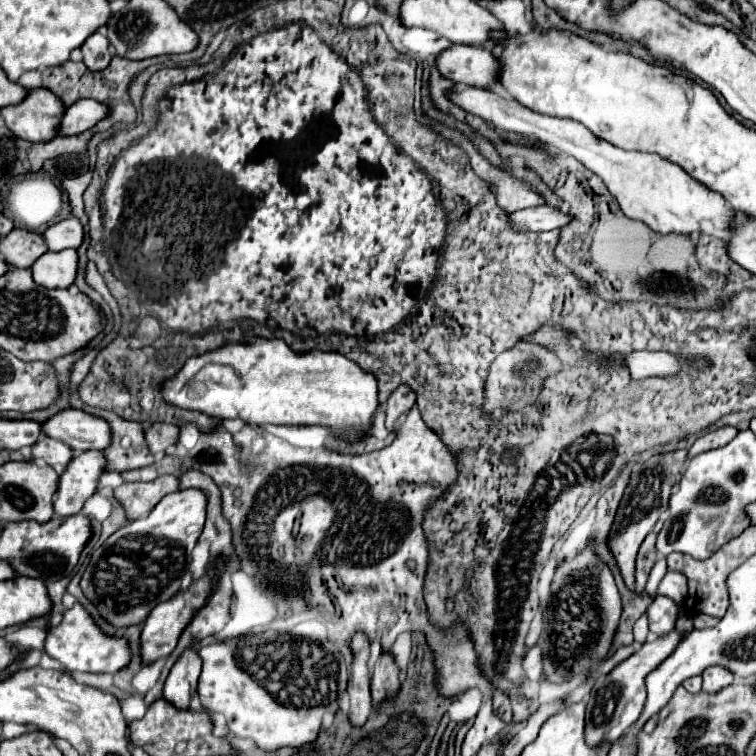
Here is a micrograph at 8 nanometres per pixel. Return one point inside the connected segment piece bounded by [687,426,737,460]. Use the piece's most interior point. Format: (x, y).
(720, 437)

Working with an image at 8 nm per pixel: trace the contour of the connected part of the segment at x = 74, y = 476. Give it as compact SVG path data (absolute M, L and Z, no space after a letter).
M81 452L67 464L65 472L59 476L59 486L55 492L55 516L73 516L83 508L83 502L95 492L97 480L103 472L105 458L103 452Z

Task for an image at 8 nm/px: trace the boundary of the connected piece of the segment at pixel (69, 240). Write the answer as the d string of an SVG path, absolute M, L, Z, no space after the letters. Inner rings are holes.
M69 216L49 226L43 232L43 238L47 240L47 248L51 252L59 252L65 248L79 248L79 244L83 242L83 226L75 216Z

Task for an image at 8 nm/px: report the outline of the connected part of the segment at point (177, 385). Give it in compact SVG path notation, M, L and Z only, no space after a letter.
M257 336L253 342L229 340L221 348L191 356L183 368L173 376L163 380L161 398L165 404L179 406L185 410L197 410L213 418L241 418L245 424L263 426L325 426L331 430L333 438L347 444L363 442L369 436L373 418L379 412L379 386L375 376L361 370L359 364L349 360L339 352L307 350L295 352L285 344L285 340L267 340Z

